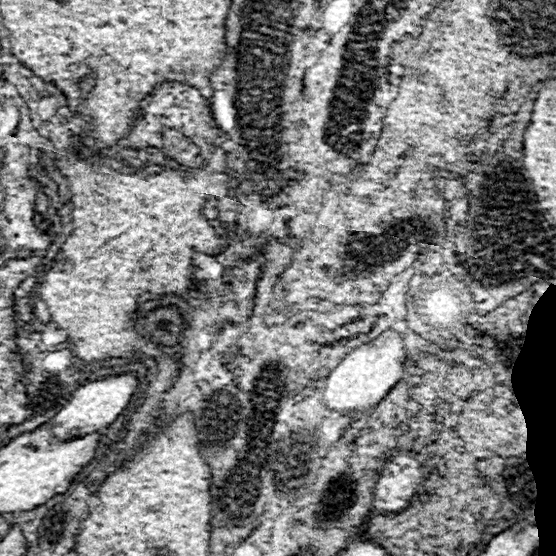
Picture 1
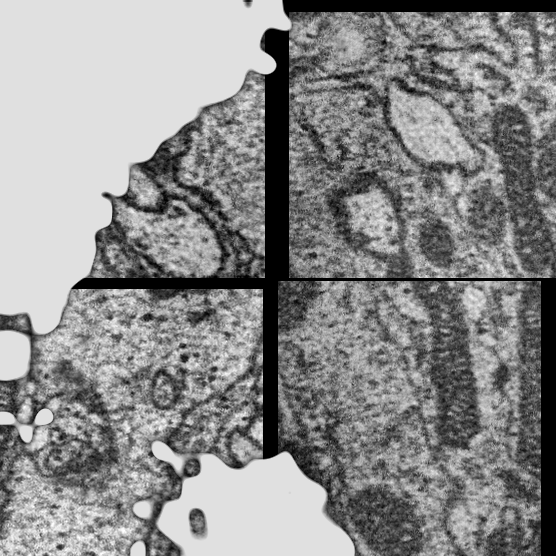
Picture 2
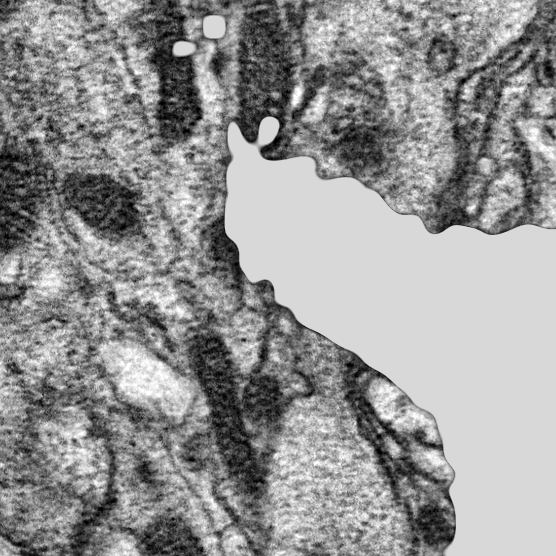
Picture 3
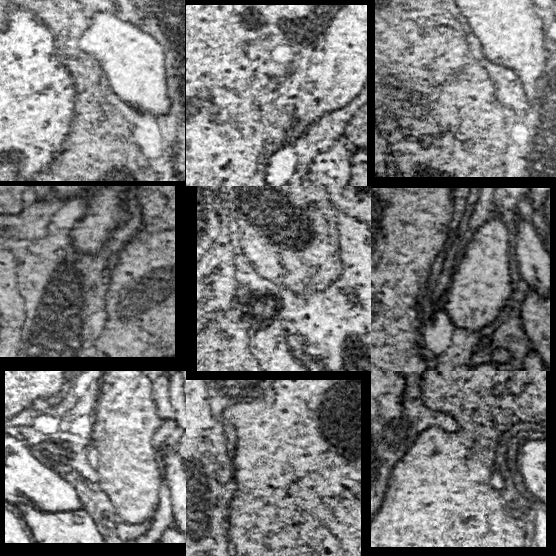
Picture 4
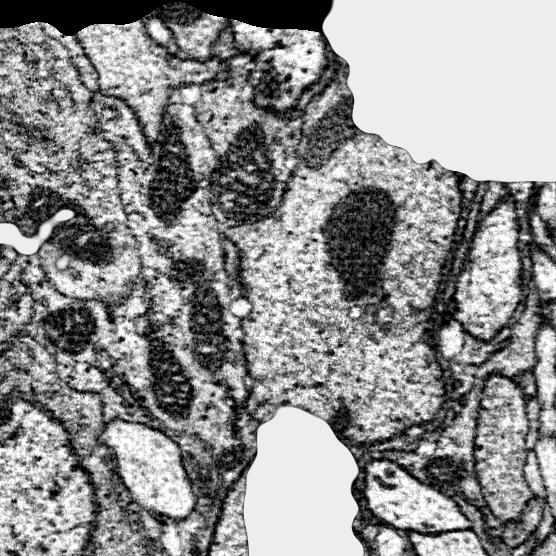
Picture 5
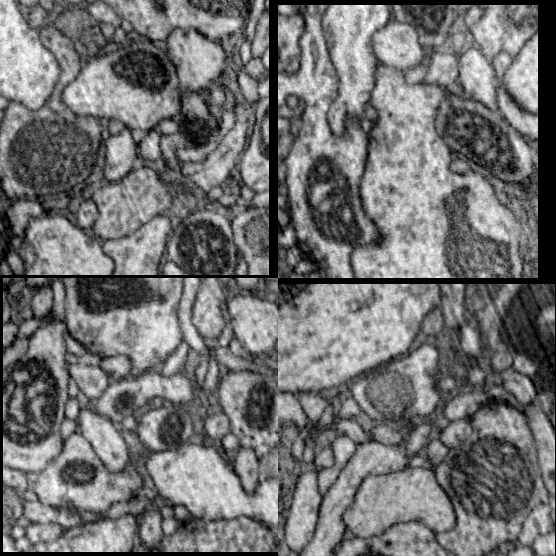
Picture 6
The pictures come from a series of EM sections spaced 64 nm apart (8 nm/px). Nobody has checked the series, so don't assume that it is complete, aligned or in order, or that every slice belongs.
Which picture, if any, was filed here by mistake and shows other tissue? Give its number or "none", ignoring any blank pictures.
6

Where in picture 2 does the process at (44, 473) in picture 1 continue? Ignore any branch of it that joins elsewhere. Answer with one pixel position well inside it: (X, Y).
(179, 240)

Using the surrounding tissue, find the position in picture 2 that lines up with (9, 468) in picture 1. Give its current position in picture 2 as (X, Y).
(187, 231)

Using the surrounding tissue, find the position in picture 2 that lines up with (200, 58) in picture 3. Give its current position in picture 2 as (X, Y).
(480, 371)

